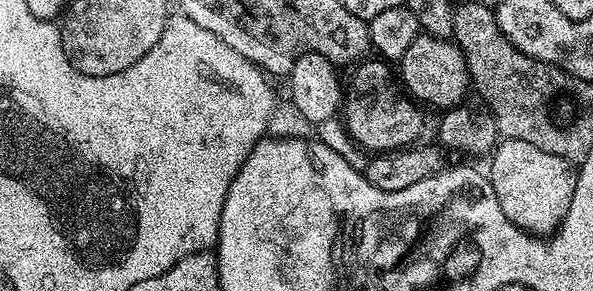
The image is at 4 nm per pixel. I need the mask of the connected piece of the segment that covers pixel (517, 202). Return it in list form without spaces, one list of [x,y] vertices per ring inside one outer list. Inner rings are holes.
[[[502,139],[493,149],[491,159],[487,175],[509,221],[534,236],[546,237],[556,232],[575,194],[577,168],[559,158],[559,154],[547,154],[547,150],[522,140]]]

